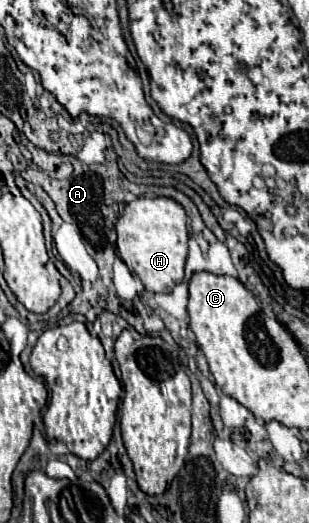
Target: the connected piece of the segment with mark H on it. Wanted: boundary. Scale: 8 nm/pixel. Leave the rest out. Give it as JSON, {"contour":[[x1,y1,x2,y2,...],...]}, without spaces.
{"contour":[[137,198,127,204,117,218,117,252,133,274,141,278,151,292,171,292,185,276,187,260,187,214,183,206,171,198]]}

